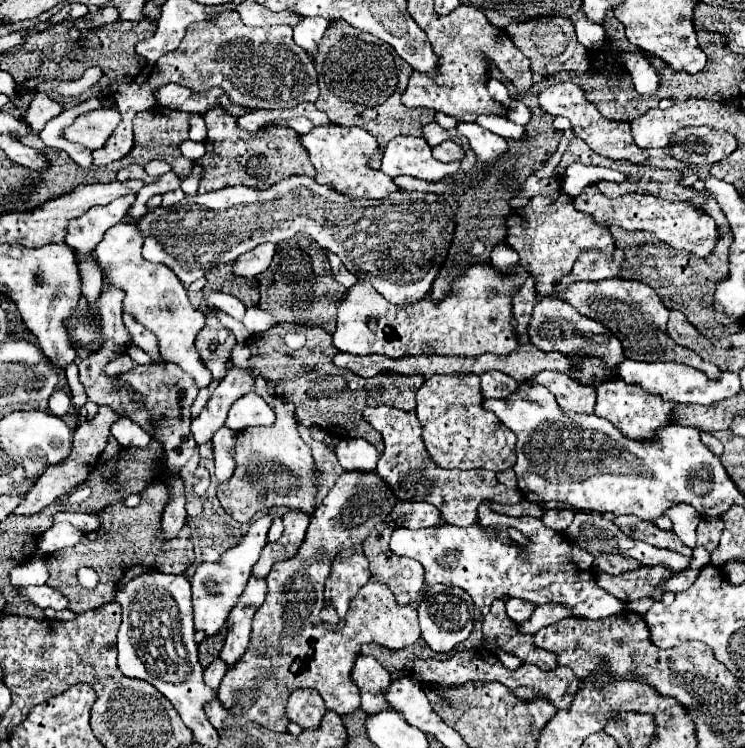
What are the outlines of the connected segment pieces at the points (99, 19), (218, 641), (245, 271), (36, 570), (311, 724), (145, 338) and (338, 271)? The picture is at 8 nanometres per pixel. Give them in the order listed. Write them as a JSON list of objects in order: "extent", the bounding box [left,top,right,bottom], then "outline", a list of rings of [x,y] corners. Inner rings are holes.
[{"extent":[75,6,119,28],"outline":[[[107,6],[107,8],[97,8],[95,12],[89,12],[83,18],[75,20],[75,26],[77,28],[97,28],[97,26],[111,24],[111,22],[117,22],[117,20],[119,20],[117,8]]]},{"extent":[199,628,227,668],"outline":[[[223,628],[219,634],[215,634],[215,638],[205,638],[201,644],[199,644],[199,662],[207,668],[221,652],[223,648],[223,642],[225,642],[225,636],[227,636],[227,630]]]},{"extent":[233,242,277,278],"outline":[[[265,242],[265,244],[255,246],[253,250],[241,254],[235,260],[233,272],[237,276],[243,276],[243,278],[255,278],[255,276],[259,276],[271,264],[271,258],[273,258],[275,250],[277,250],[277,246],[271,244],[271,242]]]},{"extent":[11,558,49,586],"outline":[[[31,558],[11,570],[11,584],[13,586],[29,586],[29,584],[45,584],[49,572],[41,558]]]},{"extent":[287,690,325,728],"outline":[[[295,690],[287,702],[287,716],[301,728],[317,728],[325,714],[323,698],[315,690]]]},{"extent":[123,313,164,364],"outline":[[[123,313],[123,321],[132,336],[133,343],[143,349],[147,354],[150,354],[153,362],[163,364],[164,361],[159,352],[156,336],[137,323],[130,314]]]},{"extent":[331,260,357,288],"outline":[[[331,260],[331,268],[333,268],[333,276],[335,276],[345,288],[349,288],[349,286],[353,286],[353,284],[357,282],[357,276],[355,276],[355,274],[347,272],[345,266],[339,266],[339,260]]]}]

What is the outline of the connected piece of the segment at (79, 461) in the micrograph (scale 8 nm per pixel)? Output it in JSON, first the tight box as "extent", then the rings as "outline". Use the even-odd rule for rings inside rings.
{"extent":[13,406,125,516],"outline":[[[99,406],[97,414],[95,414],[91,420],[85,420],[85,422],[77,428],[77,432],[75,432],[75,436],[73,436],[73,450],[71,450],[69,458],[67,458],[65,462],[57,464],[57,466],[49,466],[49,468],[43,472],[43,476],[35,482],[35,486],[25,494],[23,502],[13,510],[13,514],[15,514],[15,516],[33,516],[33,514],[37,514],[39,510],[43,510],[45,506],[49,506],[51,502],[55,502],[59,496],[67,494],[67,490],[79,486],[79,482],[85,482],[87,476],[89,476],[89,472],[97,466],[99,456],[101,456],[101,450],[107,446],[107,438],[109,438],[109,434],[111,434],[113,422],[117,422],[117,420],[123,418],[123,416],[125,416],[125,414],[115,414],[115,410],[111,410],[111,408],[107,408],[107,406]]]}

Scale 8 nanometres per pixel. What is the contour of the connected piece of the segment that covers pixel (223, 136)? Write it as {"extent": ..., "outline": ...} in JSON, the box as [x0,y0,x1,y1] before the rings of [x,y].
{"extent":[197,106,315,194],"outline":[[[219,106],[207,110],[203,118],[207,124],[207,154],[197,160],[197,164],[205,168],[203,180],[199,184],[199,194],[233,184],[245,184],[257,190],[265,190],[291,174],[305,174],[311,178],[315,176],[315,168],[309,160],[307,148],[301,144],[301,136],[295,130],[285,126],[269,126],[257,132],[247,132],[237,124],[239,118],[227,114],[227,110]]]}

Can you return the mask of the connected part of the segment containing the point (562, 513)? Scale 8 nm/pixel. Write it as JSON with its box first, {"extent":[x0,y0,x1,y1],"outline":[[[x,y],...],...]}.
{"extent":[541,508,573,532],"outline":[[[561,508],[561,510],[545,510],[543,518],[541,518],[541,522],[545,526],[549,526],[549,528],[553,528],[557,532],[565,532],[567,526],[571,524],[571,520],[573,520],[573,510],[565,510],[565,508]]]}

